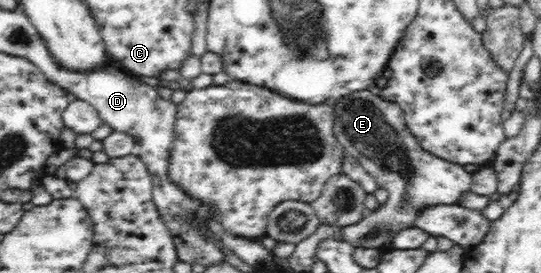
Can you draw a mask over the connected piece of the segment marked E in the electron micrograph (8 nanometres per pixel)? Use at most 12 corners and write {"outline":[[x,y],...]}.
{"outline":[[367,90],[335,102],[335,138],[388,191],[341,229],[383,246],[455,204],[473,168],[422,149],[403,110]]}

